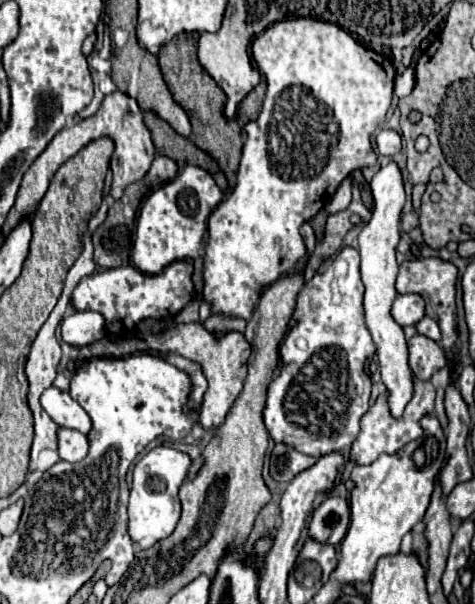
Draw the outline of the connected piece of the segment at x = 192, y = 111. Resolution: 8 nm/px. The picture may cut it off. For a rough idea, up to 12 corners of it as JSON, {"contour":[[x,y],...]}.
{"contour":[[181,33],[159,52],[193,142],[229,184],[242,128],[223,116],[225,94],[201,68],[197,42]]}

